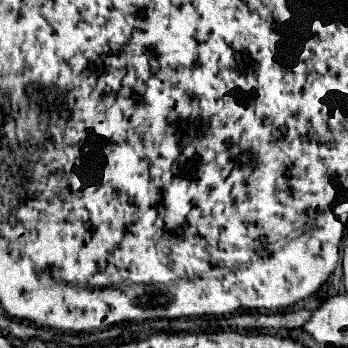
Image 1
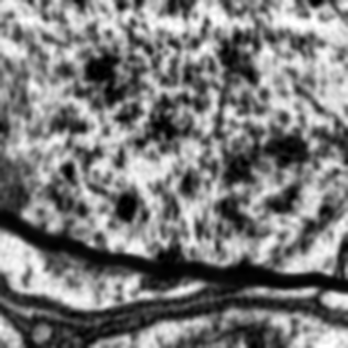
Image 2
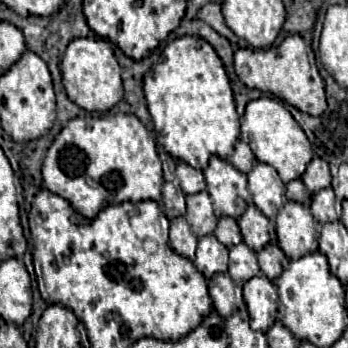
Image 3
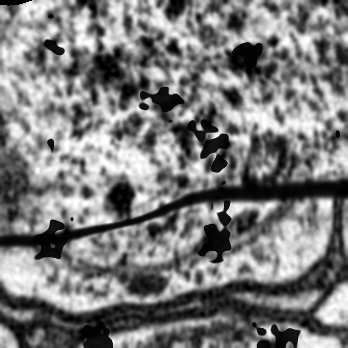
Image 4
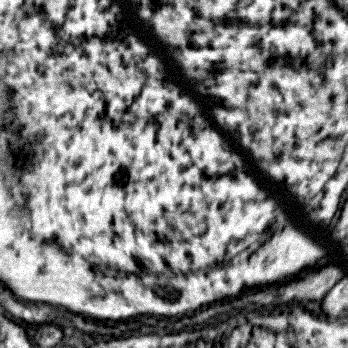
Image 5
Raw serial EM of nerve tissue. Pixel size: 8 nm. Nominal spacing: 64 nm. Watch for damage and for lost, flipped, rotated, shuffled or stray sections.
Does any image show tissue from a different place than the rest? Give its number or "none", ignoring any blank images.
3

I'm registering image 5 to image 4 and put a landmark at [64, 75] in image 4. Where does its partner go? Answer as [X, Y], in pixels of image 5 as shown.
[75, 51]

